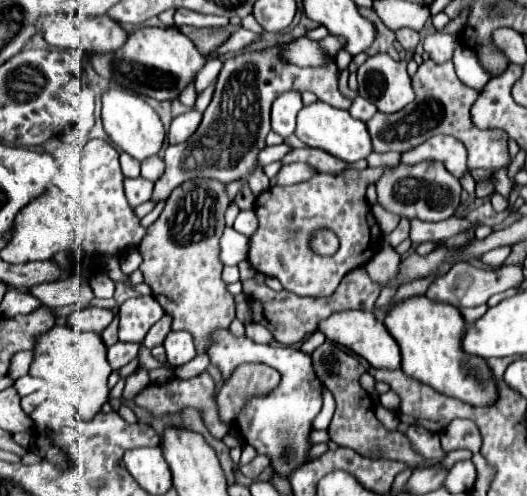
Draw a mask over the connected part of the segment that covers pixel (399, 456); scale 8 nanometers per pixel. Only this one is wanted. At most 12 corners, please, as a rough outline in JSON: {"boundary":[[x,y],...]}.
{"boundary":[[326,340],[312,352],[334,394],[330,440],[368,458],[420,464],[402,432],[388,432],[360,386],[364,364]]}

